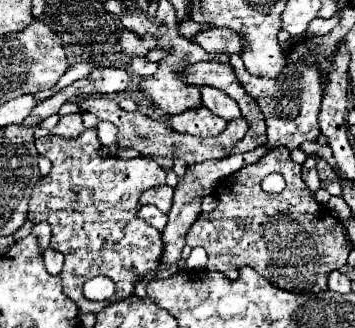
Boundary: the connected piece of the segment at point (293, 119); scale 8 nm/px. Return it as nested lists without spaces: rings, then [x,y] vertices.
[[[238,54],[230,55],[230,66],[236,70],[236,76],[242,82],[242,86],[246,88],[246,92],[252,98],[256,98],[256,102],[264,110],[264,118],[266,118],[266,124],[268,124],[268,142],[266,142],[266,146],[270,146],[270,148],[286,146],[286,148],[294,150],[302,142],[306,142],[306,140],[316,142],[322,136],[320,124],[318,124],[320,104],[322,104],[322,84],[320,84],[322,80],[320,80],[320,74],[318,74],[316,68],[296,66],[296,62],[288,60],[280,78],[278,80],[268,80],[268,78],[250,76],[244,70],[242,58]]]

